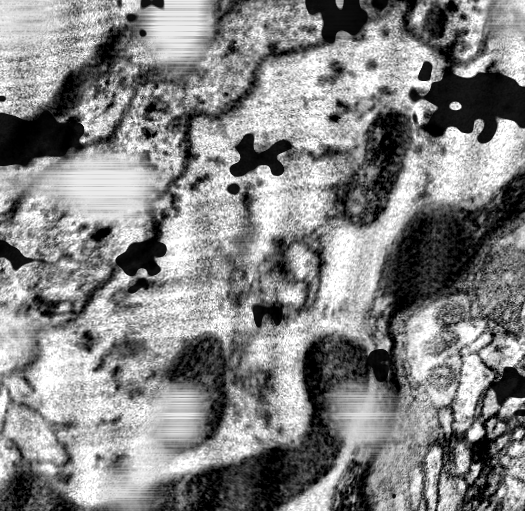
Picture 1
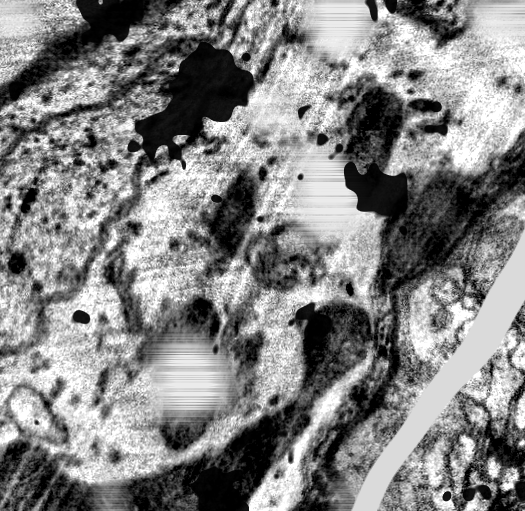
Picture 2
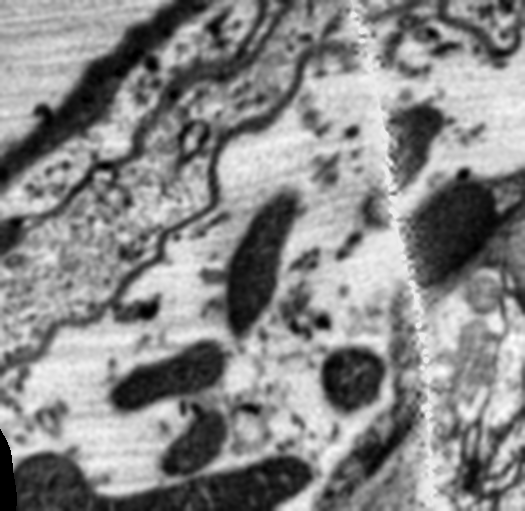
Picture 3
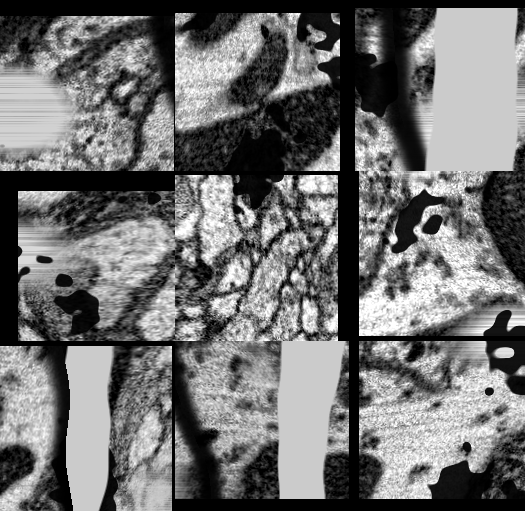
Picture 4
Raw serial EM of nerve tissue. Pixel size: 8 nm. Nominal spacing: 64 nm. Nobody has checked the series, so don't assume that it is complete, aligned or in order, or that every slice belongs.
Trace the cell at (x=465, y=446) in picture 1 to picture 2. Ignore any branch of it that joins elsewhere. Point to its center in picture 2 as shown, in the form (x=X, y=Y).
(x=494, y=468)

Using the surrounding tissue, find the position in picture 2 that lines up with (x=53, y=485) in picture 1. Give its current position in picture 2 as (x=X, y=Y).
(x=48, y=464)

